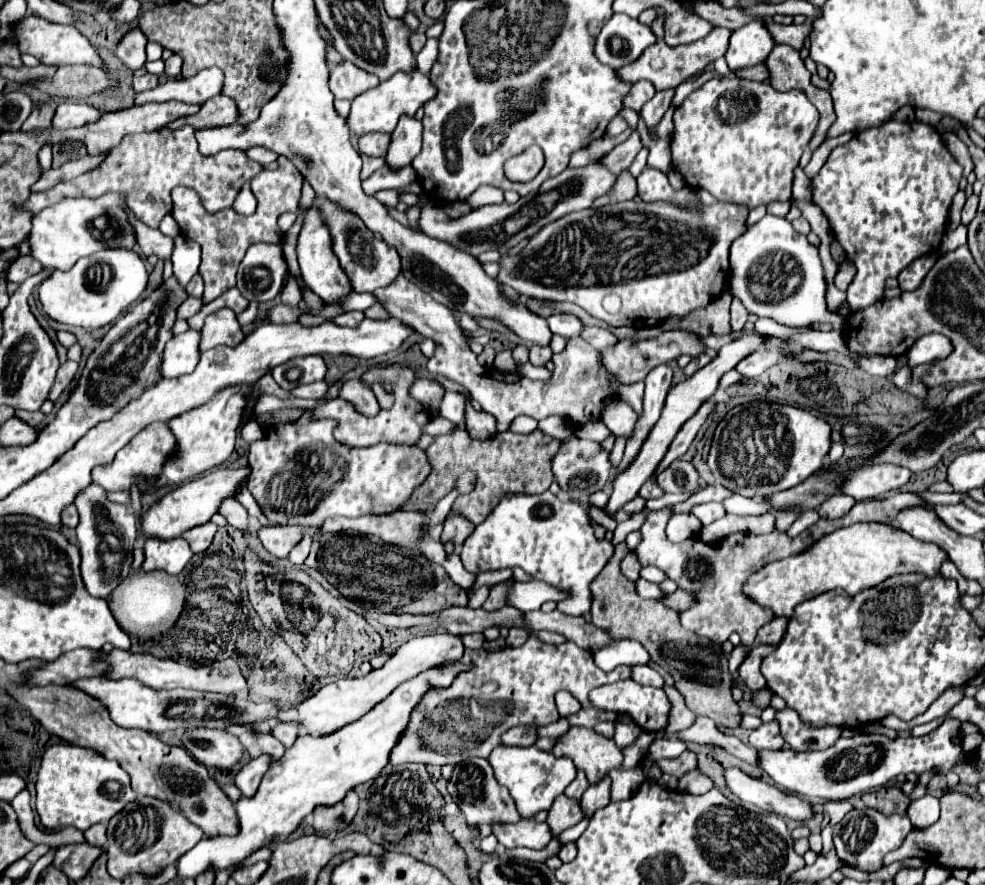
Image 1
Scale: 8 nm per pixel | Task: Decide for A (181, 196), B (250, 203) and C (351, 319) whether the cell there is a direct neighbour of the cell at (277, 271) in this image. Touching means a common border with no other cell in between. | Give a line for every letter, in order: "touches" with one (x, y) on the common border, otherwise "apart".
A: touches (245, 254)
B: apart
C: apart

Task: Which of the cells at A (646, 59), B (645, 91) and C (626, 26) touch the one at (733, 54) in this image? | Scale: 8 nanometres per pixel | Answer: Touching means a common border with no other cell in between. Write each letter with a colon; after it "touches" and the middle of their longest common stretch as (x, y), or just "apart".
A: touches (728, 43)
B: apart
C: apart

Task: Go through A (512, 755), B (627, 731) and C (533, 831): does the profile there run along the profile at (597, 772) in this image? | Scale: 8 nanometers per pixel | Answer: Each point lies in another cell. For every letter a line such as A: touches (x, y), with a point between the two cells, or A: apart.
A: touches (565, 756)
B: touches (616, 744)
C: apart

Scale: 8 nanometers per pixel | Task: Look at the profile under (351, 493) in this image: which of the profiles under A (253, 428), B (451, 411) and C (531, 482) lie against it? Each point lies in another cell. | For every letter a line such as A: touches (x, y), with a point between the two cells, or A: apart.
A: touches (259, 438)
B: apart
C: touches (423, 480)

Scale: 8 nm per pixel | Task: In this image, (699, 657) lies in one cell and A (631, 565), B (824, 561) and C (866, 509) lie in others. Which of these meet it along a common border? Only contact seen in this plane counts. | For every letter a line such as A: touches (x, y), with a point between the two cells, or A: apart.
A: touches (621, 570)
B: apart
C: touches (695, 632)

